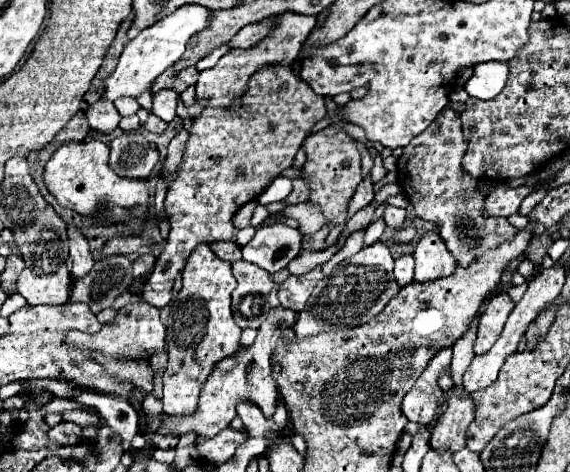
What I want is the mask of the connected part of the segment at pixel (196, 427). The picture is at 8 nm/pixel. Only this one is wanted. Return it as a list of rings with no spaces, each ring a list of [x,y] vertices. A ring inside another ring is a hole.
[[[274,307],[268,311],[266,321],[262,323],[262,327],[258,329],[258,335],[254,339],[254,343],[250,347],[242,347],[236,355],[222,359],[214,371],[210,373],[210,377],[206,379],[202,393],[200,393],[200,403],[198,403],[198,411],[194,415],[188,417],[164,417],[164,419],[146,419],[146,425],[142,431],[152,431],[152,433],[160,433],[160,435],[184,435],[188,431],[194,431],[196,435],[204,435],[204,437],[214,437],[218,435],[224,427],[230,425],[230,421],[236,417],[236,405],[242,401],[254,403],[262,409],[262,413],[266,415],[266,419],[272,419],[276,405],[280,401],[280,393],[276,383],[270,377],[270,335],[274,333],[274,329],[282,329],[282,327],[292,327],[296,321],[296,313],[284,307]]]

